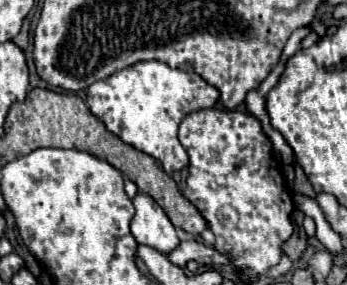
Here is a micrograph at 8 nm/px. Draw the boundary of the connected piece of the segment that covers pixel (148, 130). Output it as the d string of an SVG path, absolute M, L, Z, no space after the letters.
M157 60L137 62L91 84L87 90L87 106L107 126L107 130L133 148L159 160L167 174L183 170L189 164L189 156L177 138L181 120L191 110L215 106L217 102L219 90L205 82L199 74L169 68L165 62Z

